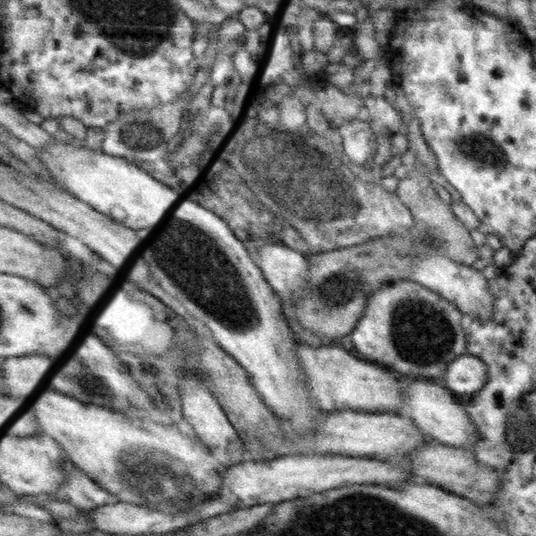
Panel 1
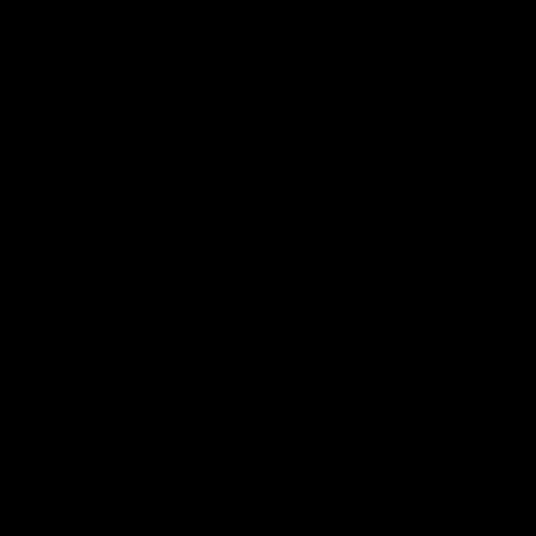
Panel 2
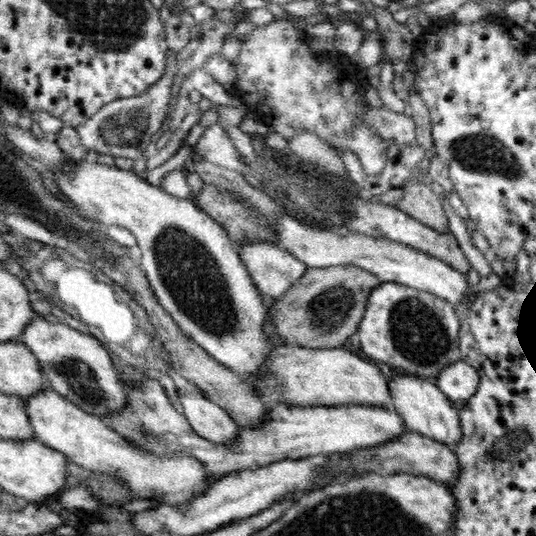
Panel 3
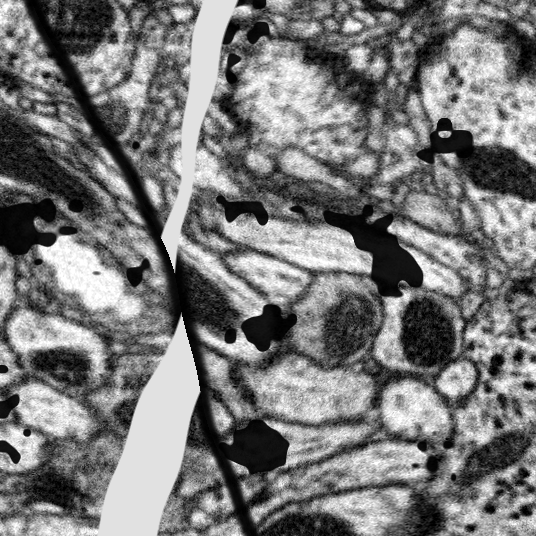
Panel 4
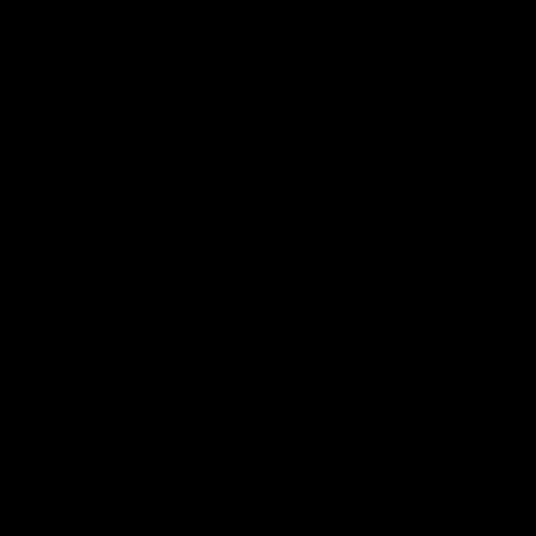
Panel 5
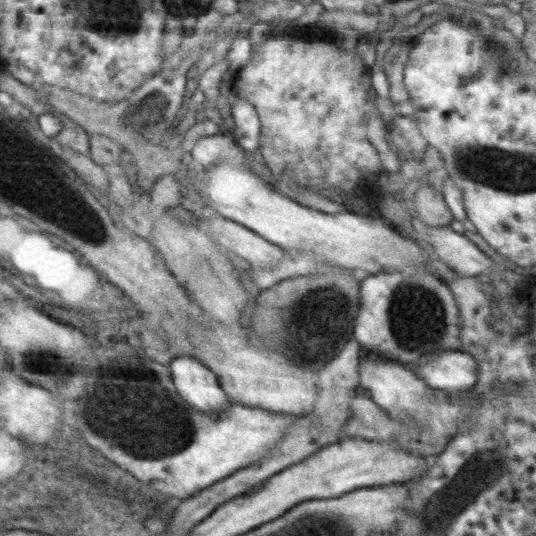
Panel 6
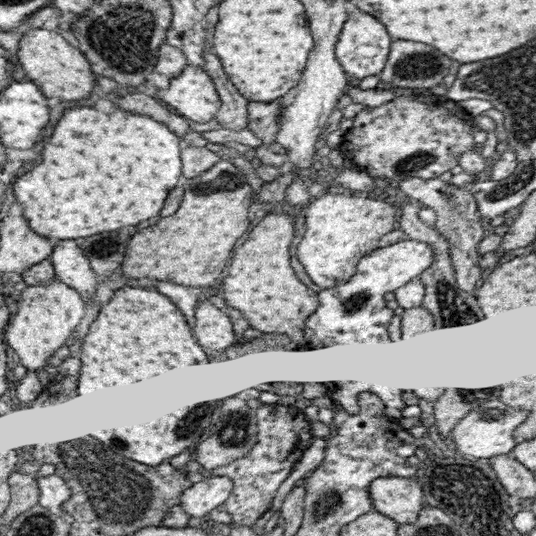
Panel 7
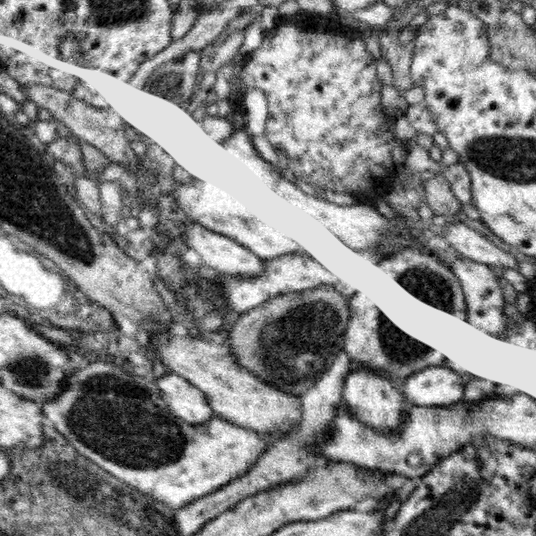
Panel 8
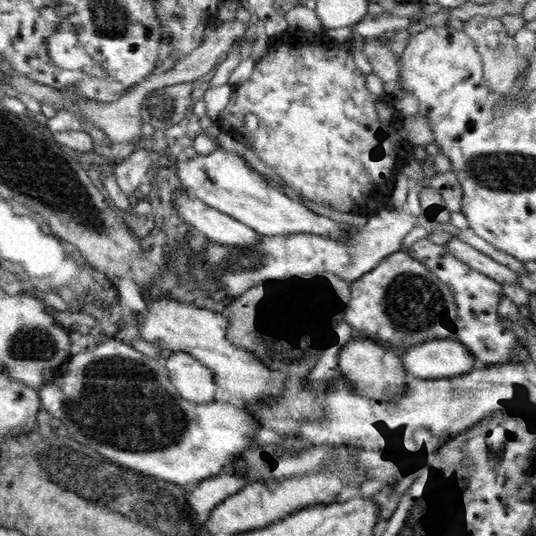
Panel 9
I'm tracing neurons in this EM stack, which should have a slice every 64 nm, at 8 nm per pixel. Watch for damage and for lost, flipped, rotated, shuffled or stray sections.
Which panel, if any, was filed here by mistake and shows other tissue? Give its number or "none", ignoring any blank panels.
7

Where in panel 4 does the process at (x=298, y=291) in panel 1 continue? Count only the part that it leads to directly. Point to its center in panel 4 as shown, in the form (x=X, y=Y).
(x=271, y=275)

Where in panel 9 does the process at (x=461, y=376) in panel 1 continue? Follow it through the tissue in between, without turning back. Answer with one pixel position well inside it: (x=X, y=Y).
(x=439, y=358)

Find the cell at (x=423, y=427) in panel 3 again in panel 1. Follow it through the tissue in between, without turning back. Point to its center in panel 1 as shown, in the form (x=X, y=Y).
(x=437, y=409)

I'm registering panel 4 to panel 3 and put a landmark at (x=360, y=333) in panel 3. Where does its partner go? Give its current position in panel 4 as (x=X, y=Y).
(x=378, y=345)

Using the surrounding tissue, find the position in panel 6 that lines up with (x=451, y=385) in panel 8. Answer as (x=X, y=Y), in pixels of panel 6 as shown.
(x=462, y=367)

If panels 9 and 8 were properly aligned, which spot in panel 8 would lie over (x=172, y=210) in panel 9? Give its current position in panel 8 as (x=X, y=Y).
(x=161, y=232)

